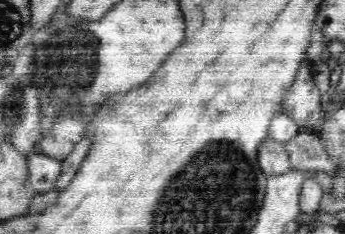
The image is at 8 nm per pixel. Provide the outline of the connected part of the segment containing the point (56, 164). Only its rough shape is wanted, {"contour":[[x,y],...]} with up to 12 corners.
{"contour":[[34,153],[27,156],[27,172],[36,194],[54,190],[61,162]]}

